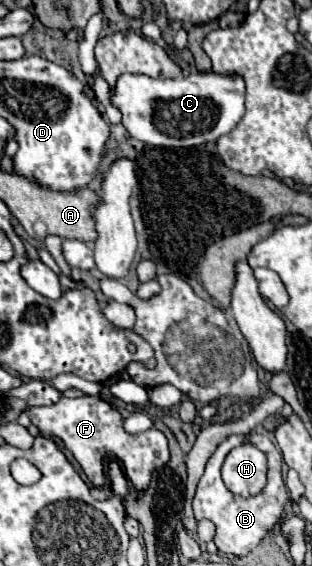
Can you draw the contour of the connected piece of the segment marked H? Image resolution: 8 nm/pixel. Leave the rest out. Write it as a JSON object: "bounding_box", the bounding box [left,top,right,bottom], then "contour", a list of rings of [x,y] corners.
{"bounding_box":[221,444,267,498],"contour":[[[241,444],[227,454],[221,474],[225,486],[233,494],[251,498],[263,492],[267,470],[267,454],[253,444]]]}

